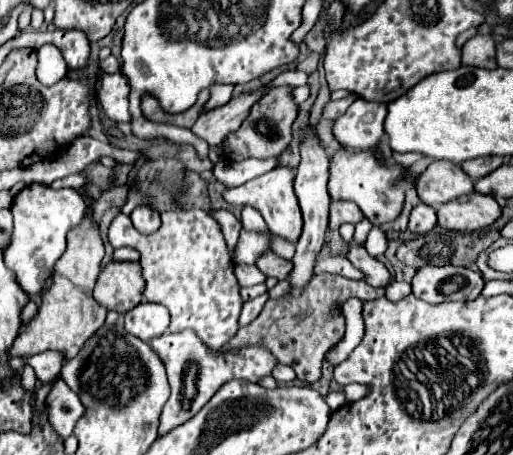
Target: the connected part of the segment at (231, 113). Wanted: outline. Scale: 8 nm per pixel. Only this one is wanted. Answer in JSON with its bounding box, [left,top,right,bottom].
[192,88,268,146]

